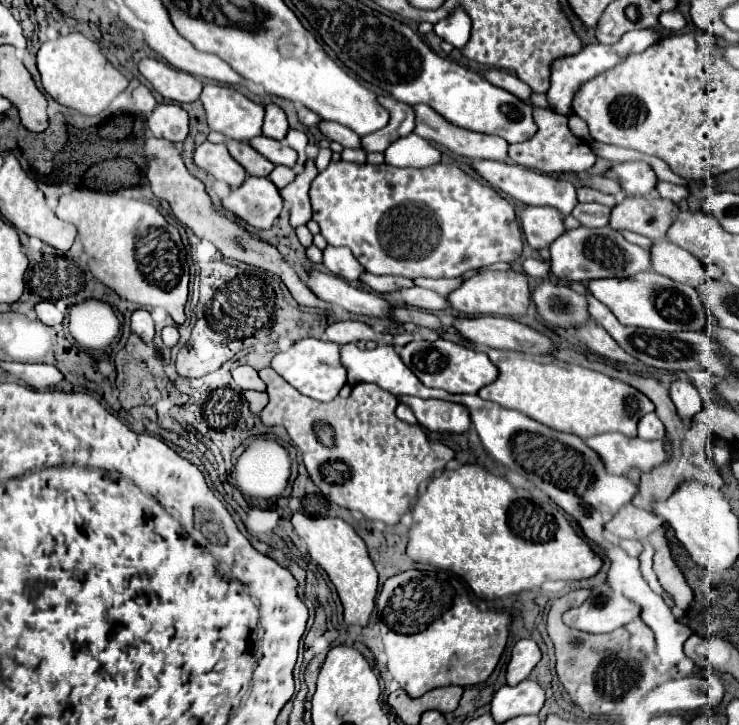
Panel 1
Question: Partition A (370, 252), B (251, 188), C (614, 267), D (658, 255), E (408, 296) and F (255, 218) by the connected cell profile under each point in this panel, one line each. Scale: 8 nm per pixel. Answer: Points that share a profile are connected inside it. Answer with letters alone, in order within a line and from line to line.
A
B F
C
D
E

